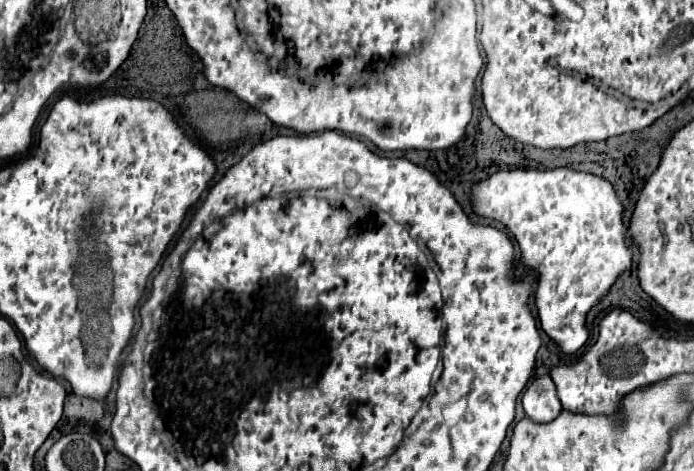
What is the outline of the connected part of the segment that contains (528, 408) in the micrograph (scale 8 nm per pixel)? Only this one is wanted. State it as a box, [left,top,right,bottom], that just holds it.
[523,375,561,421]

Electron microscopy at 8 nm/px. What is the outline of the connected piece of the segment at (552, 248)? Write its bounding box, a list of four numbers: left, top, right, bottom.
[473,167,631,353]

